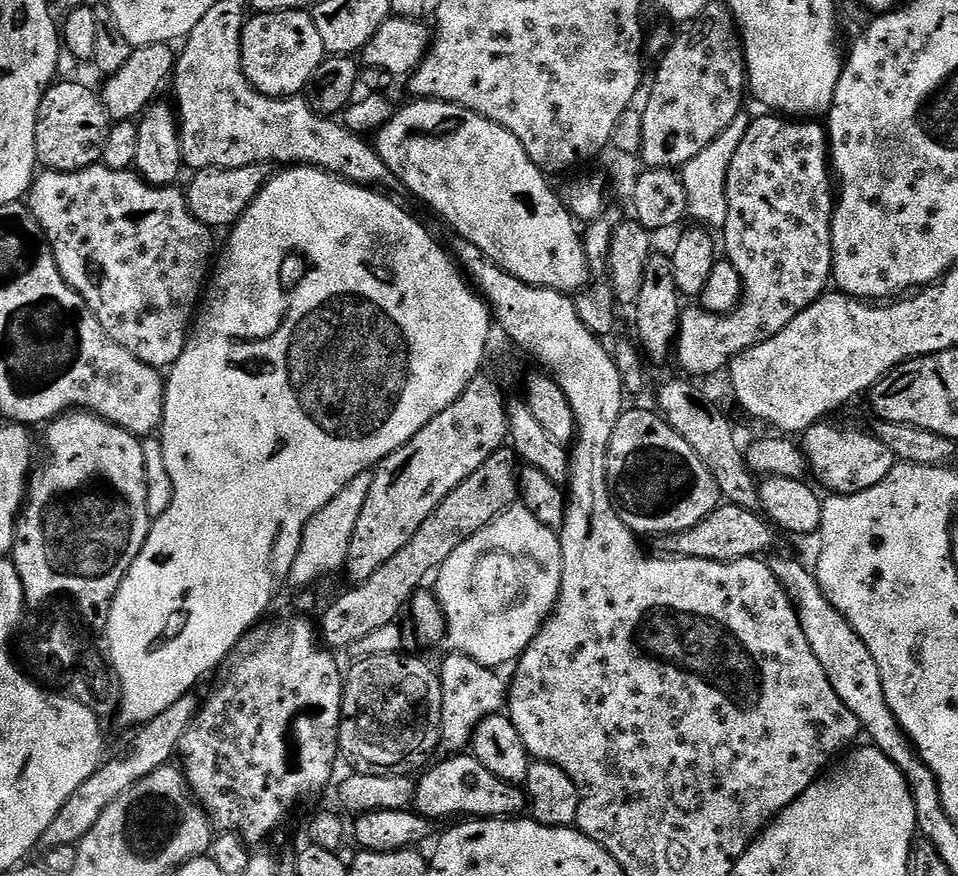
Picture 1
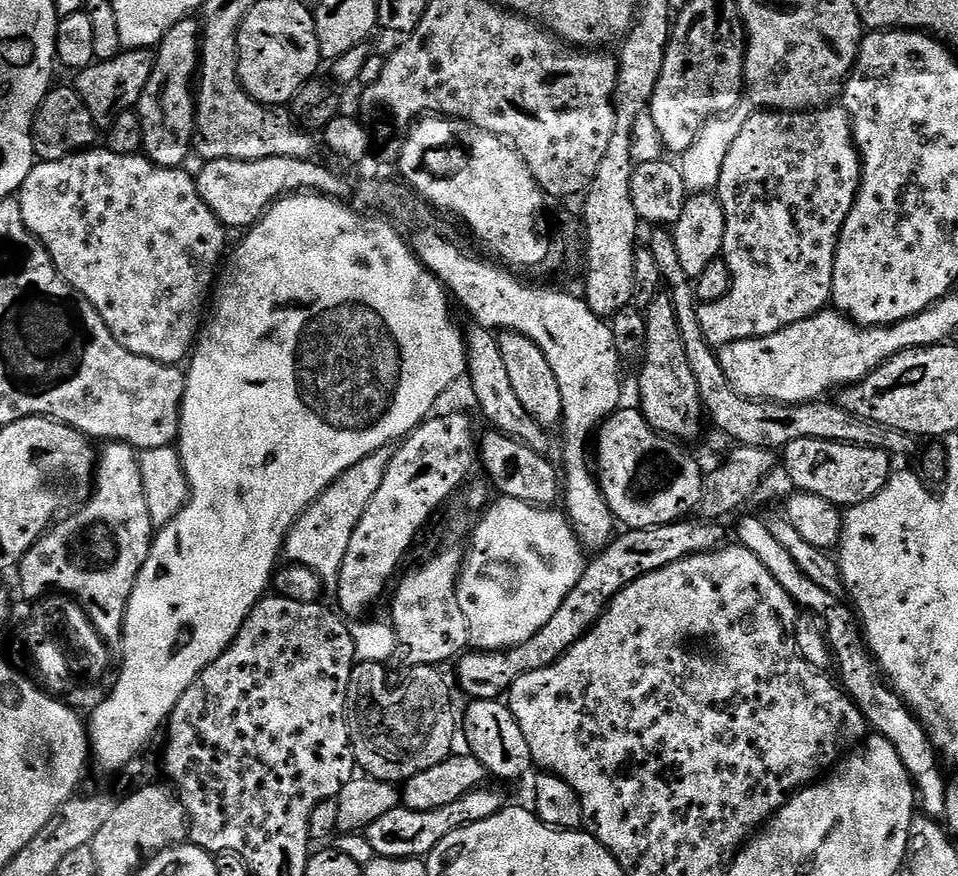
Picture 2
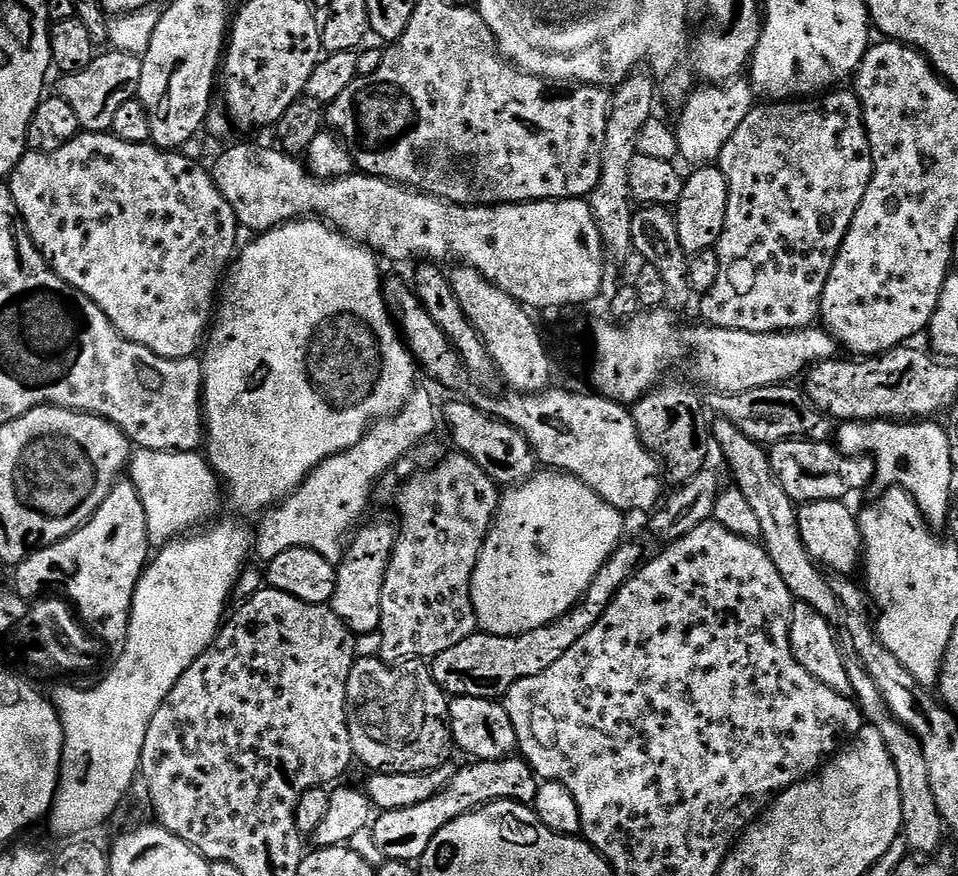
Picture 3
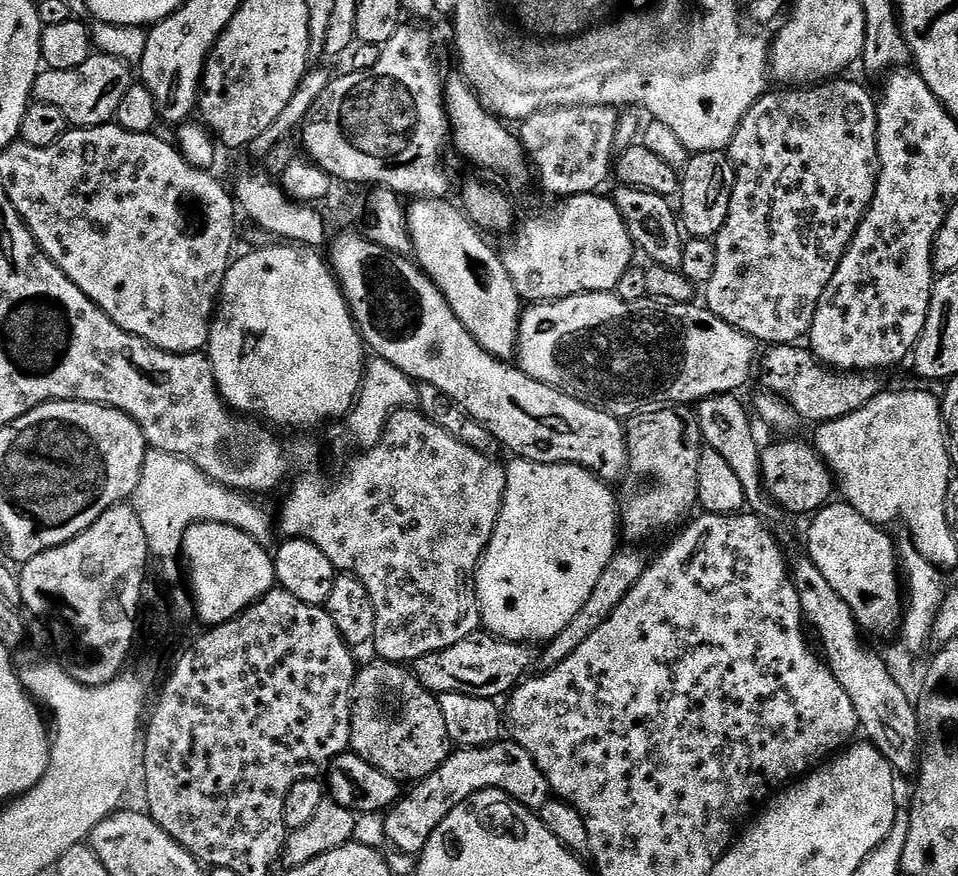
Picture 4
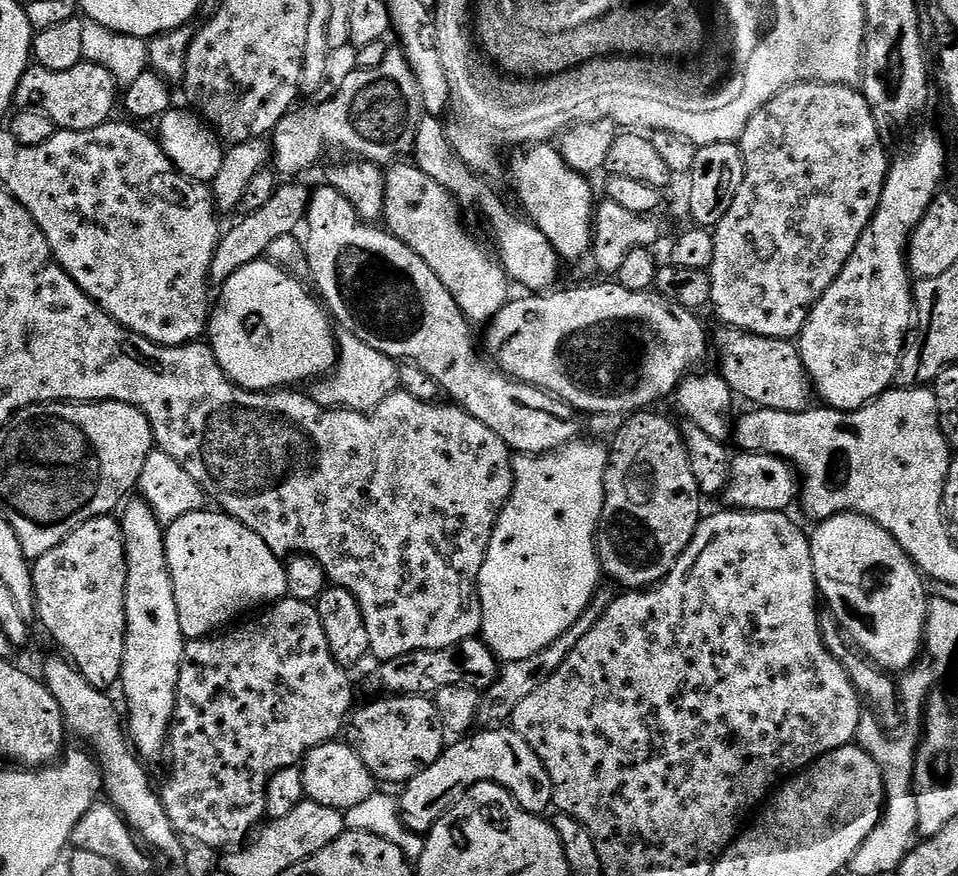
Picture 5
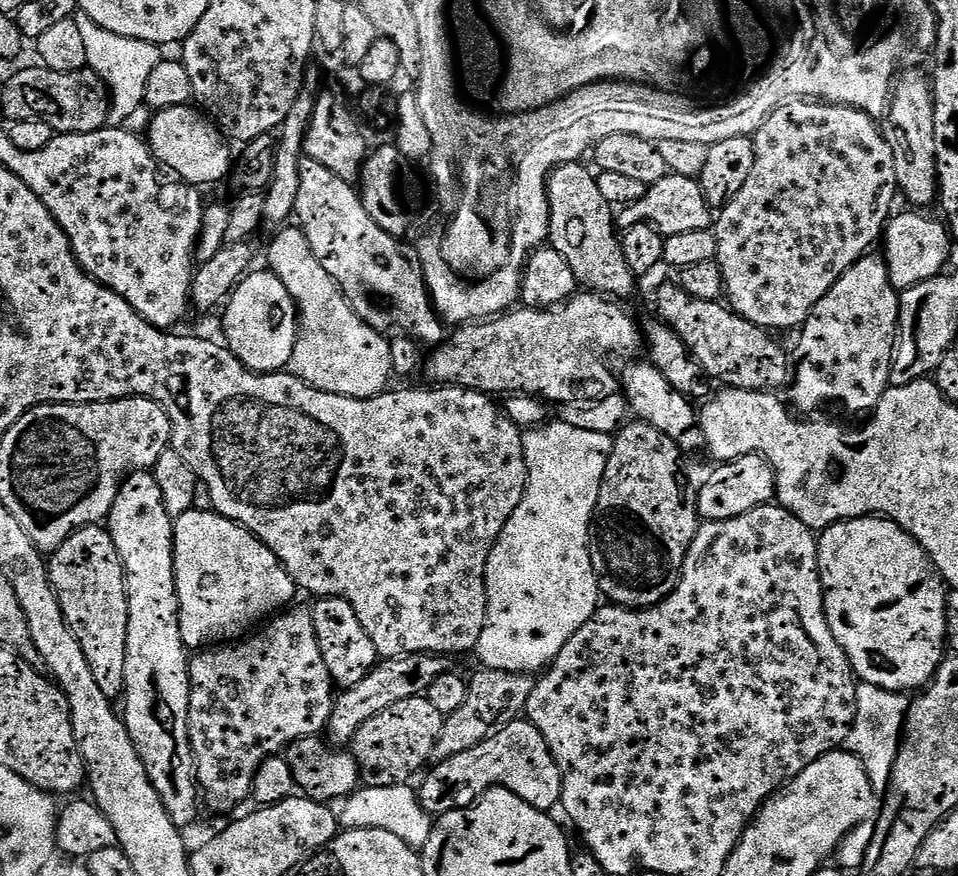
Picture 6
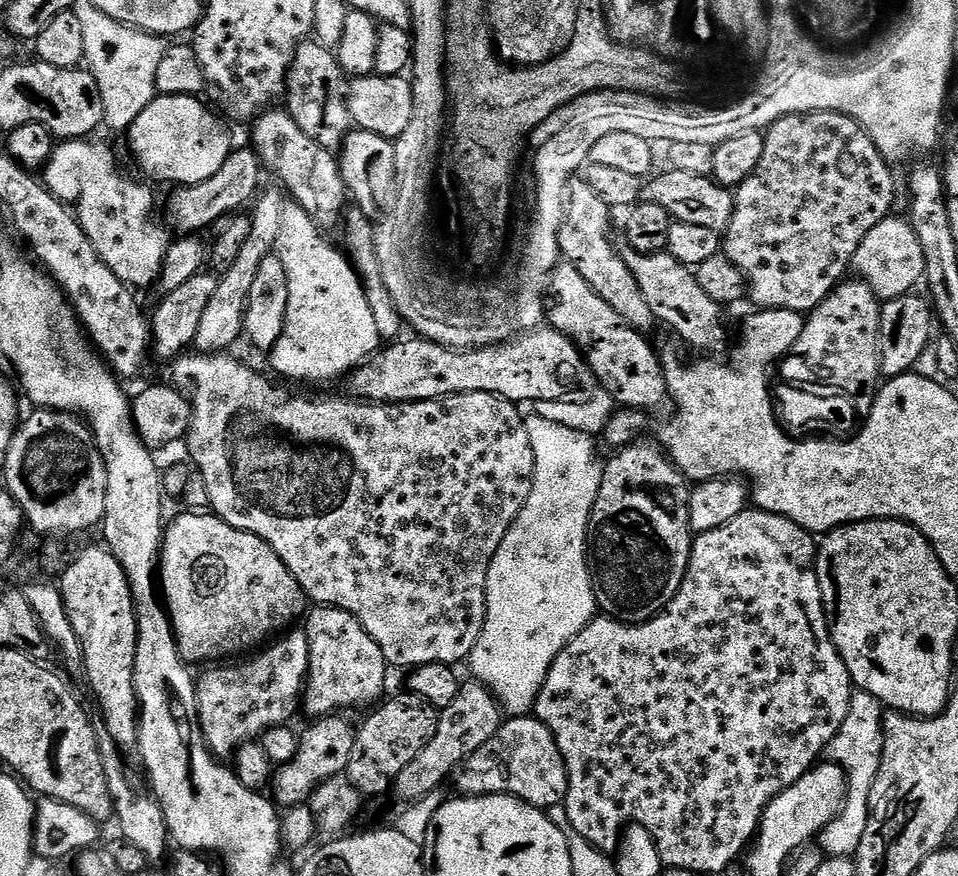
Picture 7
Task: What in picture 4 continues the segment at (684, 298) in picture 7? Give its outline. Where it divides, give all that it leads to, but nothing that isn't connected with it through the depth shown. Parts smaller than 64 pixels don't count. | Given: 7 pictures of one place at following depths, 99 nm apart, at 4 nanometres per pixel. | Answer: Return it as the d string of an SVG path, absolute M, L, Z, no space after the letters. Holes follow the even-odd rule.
M774 344L765 347L758 372L764 375L763 387L790 405L800 415L801 421L808 423L809 420L812 426L819 426L846 414L854 414L854 410L862 410L866 402L882 391L879 375L833 370L821 364L807 347L800 347L804 346Z

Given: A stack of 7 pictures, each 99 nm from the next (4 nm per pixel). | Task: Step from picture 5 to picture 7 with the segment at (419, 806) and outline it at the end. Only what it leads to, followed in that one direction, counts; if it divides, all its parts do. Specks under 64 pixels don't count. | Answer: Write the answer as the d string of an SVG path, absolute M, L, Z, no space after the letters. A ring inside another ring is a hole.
M531 715L508 718L500 725L500 729L470 758L460 765L455 773L457 793L460 796L490 796L499 794L501 796L517 796L519 800L525 800L533 804L535 808L545 810L553 808L556 804L563 804L568 793L568 771L566 762L558 750L558 742L554 734L542 721Z

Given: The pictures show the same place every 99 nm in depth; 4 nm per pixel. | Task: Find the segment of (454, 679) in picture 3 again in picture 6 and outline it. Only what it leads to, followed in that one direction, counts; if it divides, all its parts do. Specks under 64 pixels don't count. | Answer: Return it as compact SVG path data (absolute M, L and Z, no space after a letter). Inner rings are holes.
M419 652L409 656L396 656L393 660L381 659L376 667L354 686L343 689L333 699L332 717L328 720L326 736L333 745L348 746L352 739L374 718L374 714L382 714L382 710L390 710L394 702L406 702L406 698L423 696L428 691L430 682L450 671L449 657L435 652Z

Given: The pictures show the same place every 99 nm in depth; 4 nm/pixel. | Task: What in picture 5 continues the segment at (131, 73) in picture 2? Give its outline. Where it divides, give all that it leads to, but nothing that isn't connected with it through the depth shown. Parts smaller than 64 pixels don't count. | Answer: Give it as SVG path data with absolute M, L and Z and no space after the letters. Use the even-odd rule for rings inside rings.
M81 62L70 70L57 72L36 66L25 72L18 82L14 104L20 110L45 112L60 130L94 130L109 123L111 116L108 115L118 108L118 85L110 70L97 64Z

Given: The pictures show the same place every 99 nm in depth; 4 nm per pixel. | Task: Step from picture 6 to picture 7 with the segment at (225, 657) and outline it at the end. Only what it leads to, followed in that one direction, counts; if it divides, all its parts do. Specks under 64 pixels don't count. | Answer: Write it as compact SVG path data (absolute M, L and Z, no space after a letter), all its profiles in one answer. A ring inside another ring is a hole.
M296 630L285 631L275 642L239 662L209 667L209 672L198 676L196 713L213 756L235 757L243 744L259 741L272 728L285 727L288 719L301 711L310 670L310 648L307 631L292 631Z

